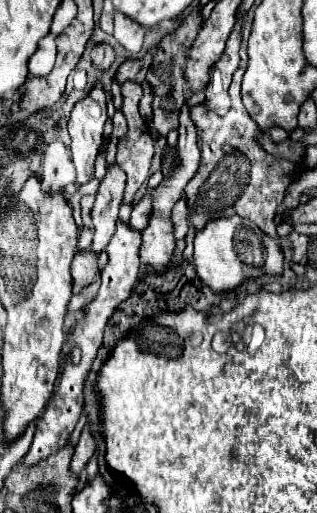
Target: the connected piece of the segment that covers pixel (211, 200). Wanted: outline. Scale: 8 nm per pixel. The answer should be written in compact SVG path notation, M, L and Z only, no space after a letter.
M239 67L233 75L233 83L229 87L231 109L225 117L209 111L205 103L199 103L191 109L191 117L199 131L201 165L185 191L189 205L189 221L197 229L203 229L205 221L209 219L239 215L253 221L271 239L279 239L275 225L277 207L283 203L287 187L295 177L297 165L291 165L291 161L287 163L285 159L267 153L257 143L257 137L263 135L263 131L259 129L259 125L255 125L241 101L243 73L245 67Z

